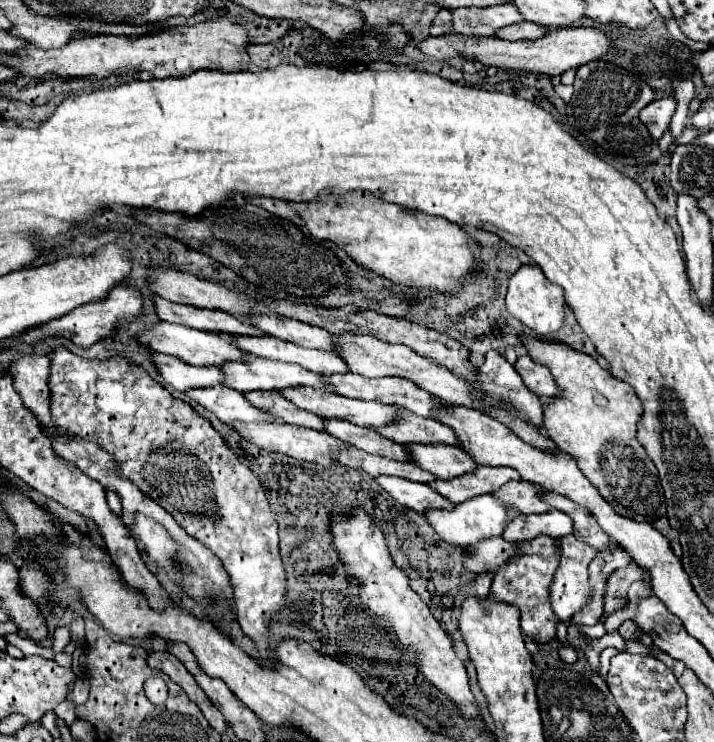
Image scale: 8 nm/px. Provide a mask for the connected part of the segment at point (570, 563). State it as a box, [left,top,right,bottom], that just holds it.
[550,535,598,623]

